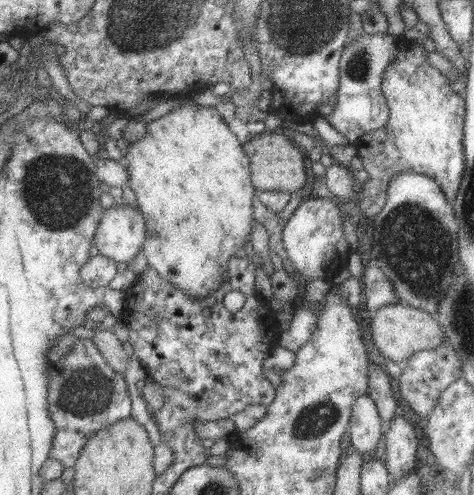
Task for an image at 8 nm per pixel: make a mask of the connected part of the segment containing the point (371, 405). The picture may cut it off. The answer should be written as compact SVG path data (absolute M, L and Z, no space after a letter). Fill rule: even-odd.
M367 394L356 399L348 432L351 444L363 455L375 452L382 440L382 419L376 403Z

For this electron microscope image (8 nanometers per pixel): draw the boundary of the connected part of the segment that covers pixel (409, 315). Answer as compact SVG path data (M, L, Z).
M402 302L380 306L371 321L372 338L382 357L400 363L408 360L414 352L438 348L445 339L445 332L432 315L420 308Z

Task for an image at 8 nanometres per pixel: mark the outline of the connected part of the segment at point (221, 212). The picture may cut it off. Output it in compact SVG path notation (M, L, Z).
M190 94L187 98L191 101L147 123L146 134L128 146L125 157L130 172L128 185L136 193L137 208L146 222L143 252L148 266L179 290L202 299L223 284L228 275L228 261L250 241L256 223L252 206L256 188L251 180L251 160L221 113L214 107L194 103Z

